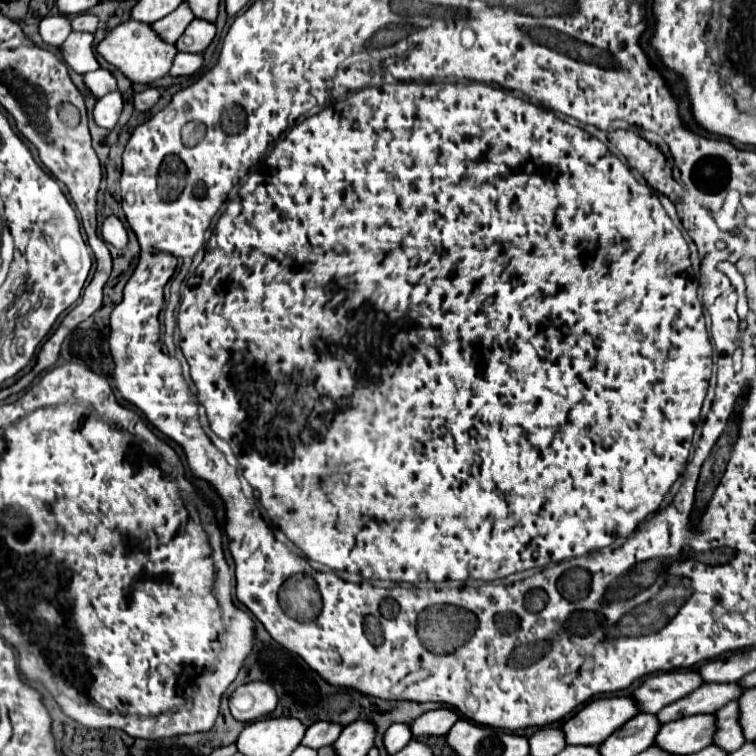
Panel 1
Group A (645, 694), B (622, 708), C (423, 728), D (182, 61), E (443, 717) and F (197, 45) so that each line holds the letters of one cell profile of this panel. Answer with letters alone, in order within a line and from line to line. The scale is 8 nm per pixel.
A
B
C E
D
F

